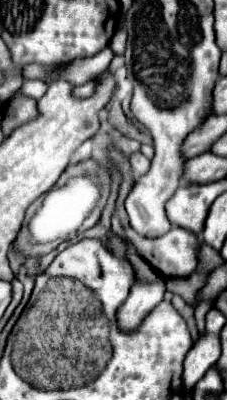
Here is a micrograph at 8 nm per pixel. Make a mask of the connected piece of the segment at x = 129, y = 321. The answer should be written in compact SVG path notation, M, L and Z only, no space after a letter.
M133 277L133 287L131 287L131 293L129 293L129 299L123 303L123 307L117 311L117 319L119 319L119 325L125 329L125 331L131 331L133 327L137 327L143 317L159 303L163 301L163 295L165 295L165 285L159 285L159 283L145 283L137 277Z

